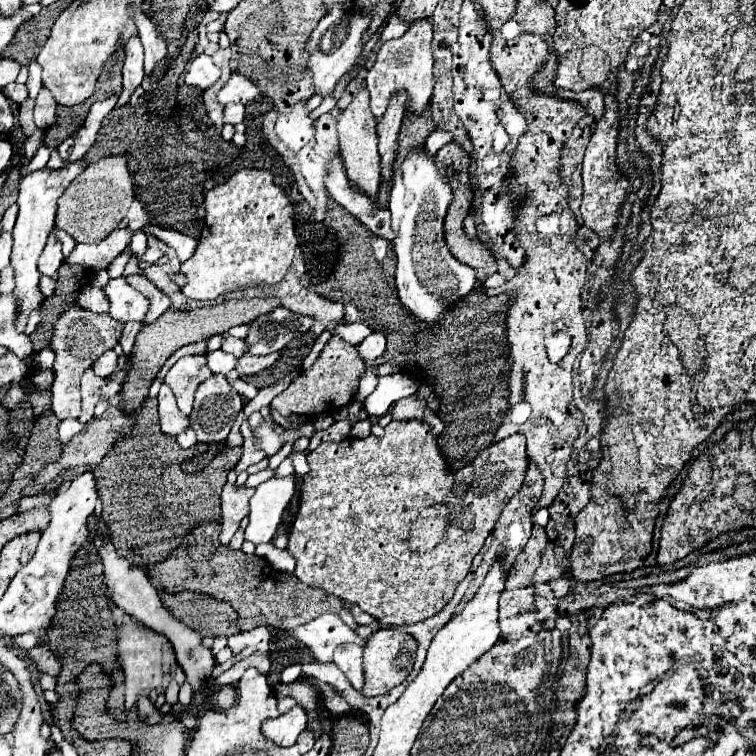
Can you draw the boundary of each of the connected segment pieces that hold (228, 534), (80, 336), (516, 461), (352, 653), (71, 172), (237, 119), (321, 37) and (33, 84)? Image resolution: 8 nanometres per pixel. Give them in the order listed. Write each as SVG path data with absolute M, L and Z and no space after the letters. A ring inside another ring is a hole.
M225 485L221 493L221 533L219 541L227 545L235 531L239 529L241 519L249 513L249 497L253 495L253 489L249 487L235 487L235 485Z
M77 303L65 305L65 311L55 319L53 325L53 337L51 337L51 349L55 353L53 363L53 387L51 387L51 409L59 419L67 417L79 417L81 409L81 393L79 393L79 381L83 371L93 365L99 355L107 349L113 349L113 345L119 341L119 335L123 331L123 323L115 321L111 315L99 315L89 309L79 307Z
M511 435L491 445L491 451L483 449L483 459L487 463L503 463L511 475L519 475L519 471L527 471L529 459L525 455L525 437L523 435Z
M347 643L343 647L337 647L335 655L333 655L335 665L347 675L347 679L351 681L351 685L357 691L363 687L363 665L361 665L361 657L363 657L363 647L359 647L355 643Z
M79 159L73 163L73 169L59 169L59 171L49 171L49 169L39 169L29 173L25 179L21 179L19 185L19 213L17 213L17 223L13 227L13 251L11 251L11 267L15 271L15 303L17 303L17 331L25 331L29 315L41 307L43 295L39 291L39 277L41 273L37 271L37 259L41 257L41 251L45 247L47 235L51 227L55 225L55 207L57 199L63 193L63 189L87 167L85 159Z
M239 103L227 105L225 111L223 111L223 123L237 125L237 123L243 123L243 117L245 117L245 107L239 105Z
M333 7L315 27L315 31L311 31L311 35L307 37L307 69L311 71L313 83L315 83L315 95L319 97L327 97L331 95L335 83L355 65L355 61L361 55L361 35L367 29L369 19L357 13L347 13L341 7Z
M37 61L29 63L29 79L27 79L26 87L28 90L29 97L35 99L43 87L43 81L41 78L42 69L39 67ZM37 89L37 91L35 91Z

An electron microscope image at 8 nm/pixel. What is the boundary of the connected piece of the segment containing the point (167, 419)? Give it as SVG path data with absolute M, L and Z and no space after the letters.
M161 385L161 391L157 395L159 401L159 423L161 431L167 435L179 435L189 427L189 417L183 415L175 403L175 395L167 385Z

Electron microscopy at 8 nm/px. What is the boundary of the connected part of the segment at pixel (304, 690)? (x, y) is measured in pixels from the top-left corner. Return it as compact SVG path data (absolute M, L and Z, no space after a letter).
M297 679L293 683L279 683L279 685L275 685L275 695L277 697L293 697L297 701L297 705L307 711L307 717L309 717L307 729L313 731L315 737L321 735L321 723L319 723L319 715L317 715L319 695L311 683L307 683L305 679Z

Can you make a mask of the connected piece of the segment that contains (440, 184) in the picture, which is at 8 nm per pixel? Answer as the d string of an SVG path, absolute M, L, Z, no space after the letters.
M423 147L411 153L403 165L395 171L395 183L391 189L389 211L391 227L395 231L393 251L397 255L397 295L399 301L419 319L439 321L441 313L465 297L475 285L475 271L459 263L447 249L443 239L443 219L453 199L447 177L435 167Z

